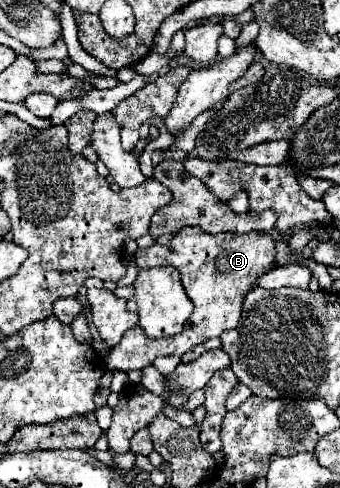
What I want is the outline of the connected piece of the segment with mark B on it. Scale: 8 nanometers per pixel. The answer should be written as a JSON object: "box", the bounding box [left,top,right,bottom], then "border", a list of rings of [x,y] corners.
{"box":[106,226,276,370],"border":[[[184,226],[174,234],[174,238],[164,246],[150,246],[136,254],[138,268],[144,266],[176,266],[184,290],[194,304],[194,312],[188,318],[182,334],[174,338],[146,338],[140,326],[128,330],[122,336],[122,342],[114,346],[106,358],[106,366],[110,370],[142,370],[144,366],[152,364],[158,356],[182,356],[194,350],[198,344],[218,338],[224,330],[238,326],[242,316],[242,302],[250,290],[254,290],[256,280],[264,272],[266,266],[274,264],[276,250],[274,240],[268,234],[250,232],[250,234],[208,234],[196,226]]]}

